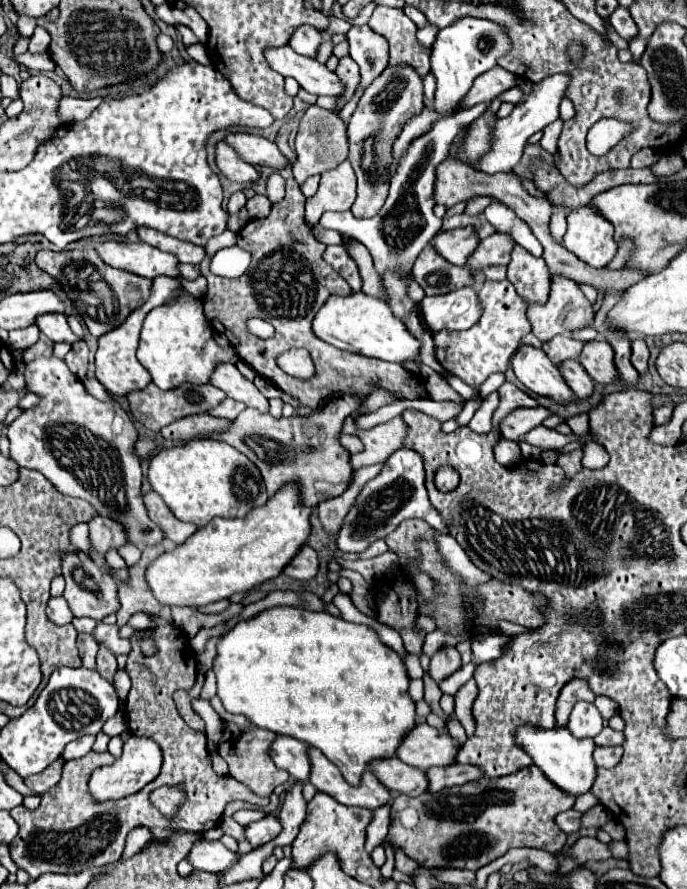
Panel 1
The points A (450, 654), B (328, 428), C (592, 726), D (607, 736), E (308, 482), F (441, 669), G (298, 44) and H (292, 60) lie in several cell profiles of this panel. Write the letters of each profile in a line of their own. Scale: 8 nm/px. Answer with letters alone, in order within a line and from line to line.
A F
B E
C
D
G
H

